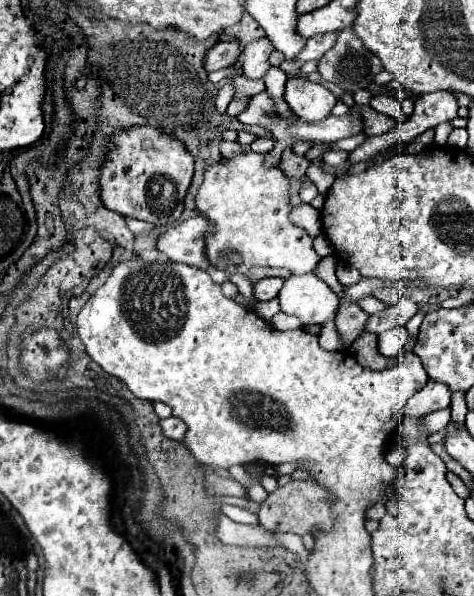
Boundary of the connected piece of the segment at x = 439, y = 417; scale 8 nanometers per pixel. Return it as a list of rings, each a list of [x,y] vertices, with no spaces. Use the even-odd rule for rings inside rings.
[[[450,409],[434,411],[434,413],[430,413],[430,415],[426,415],[426,417],[424,417],[424,421],[426,421],[426,425],[428,425],[430,433],[436,433],[436,431],[444,429],[444,427],[446,427],[446,423],[448,423],[448,419],[450,419]]]

